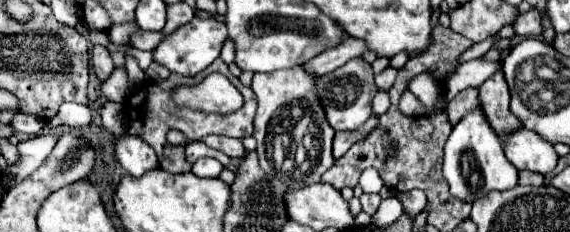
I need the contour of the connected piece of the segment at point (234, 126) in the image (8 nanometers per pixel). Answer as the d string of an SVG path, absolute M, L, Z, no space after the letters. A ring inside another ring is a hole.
M215 60L215 64L211 64L211 68L203 70L194 77L175 76L171 74L165 82L159 82L159 84L147 84L145 88L141 88L139 92L133 92L131 98L127 100L127 114L129 114L129 132L133 136L139 136L141 140L145 140L159 156L161 160L161 168L171 172L171 174L181 174L181 172L189 172L191 170L191 164L185 160L183 156L183 146L171 146L167 142L167 132L169 130L181 130L189 140L199 140L203 136L209 136L209 134L217 134L217 136L231 136L231 138L245 138L245 136L251 136L253 134L253 118L255 118L255 110L257 110L257 100L255 100L255 94L251 88L243 86L239 82L239 78L235 78L227 64L223 60ZM213 73L221 73L223 76L227 76L231 80L233 86L241 86L241 92L243 92L243 98L245 98L245 104L243 108L237 110L237 114L233 116L223 116L223 114L201 114L199 110L193 110L193 108L187 108L187 106L177 106L171 98L173 90L179 85L195 85L202 81L207 75Z

